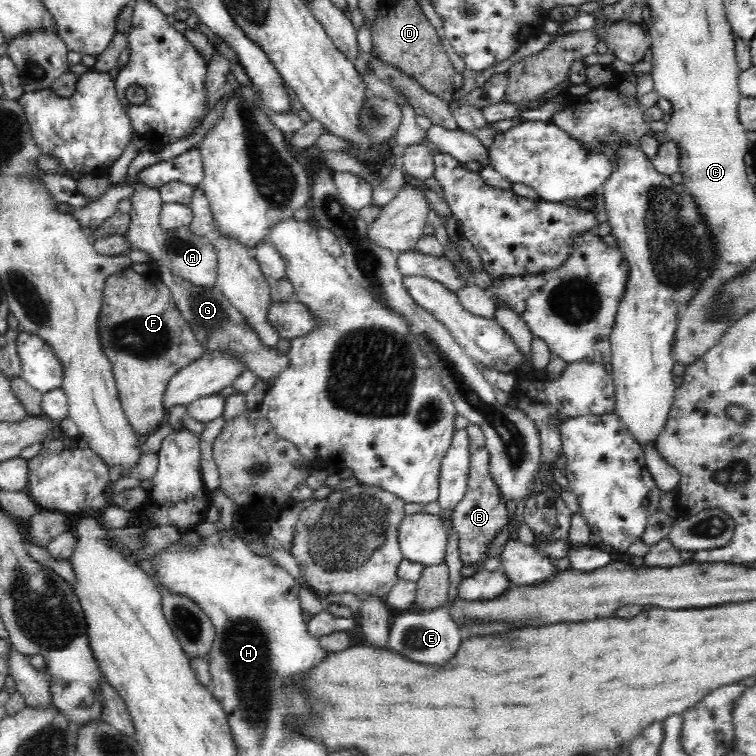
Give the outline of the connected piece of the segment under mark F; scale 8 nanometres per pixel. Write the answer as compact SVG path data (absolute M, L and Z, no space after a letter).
M130 266L126 272L118 271L106 278L98 312L97 334L103 354L109 358L113 368L122 411L133 431L142 439L156 431L166 419L162 409L163 395L171 378L183 367L202 358L205 351L188 322L180 315L169 288L160 276L154 284L154 300L132 298L138 288L146 290L146 278L140 276L142 284L136 276L140 273Z

